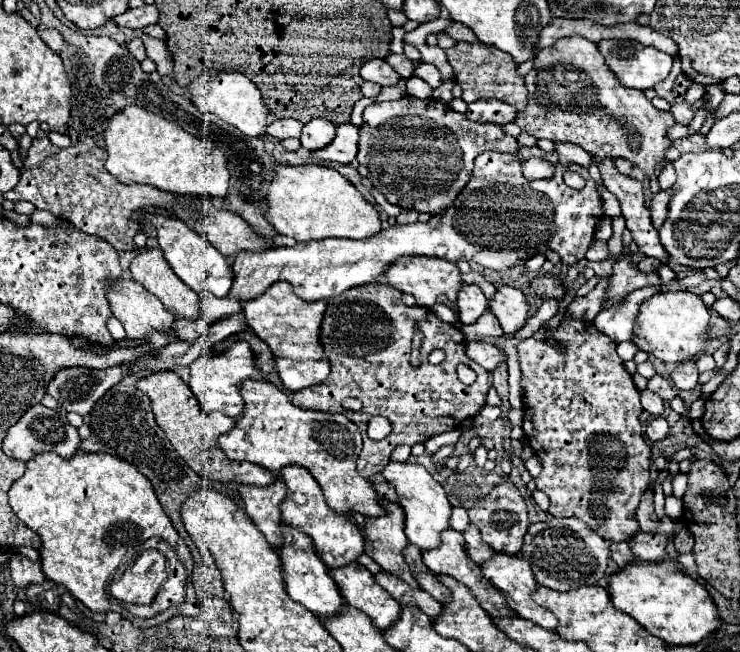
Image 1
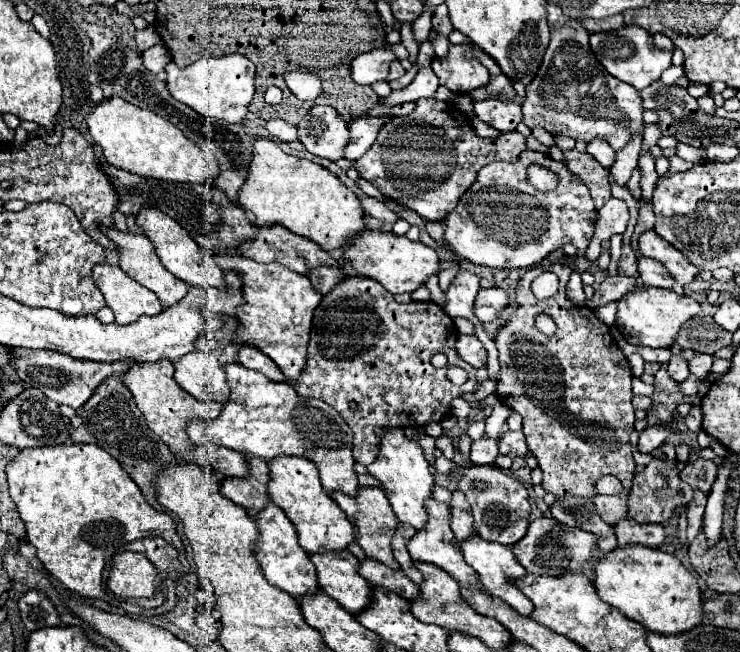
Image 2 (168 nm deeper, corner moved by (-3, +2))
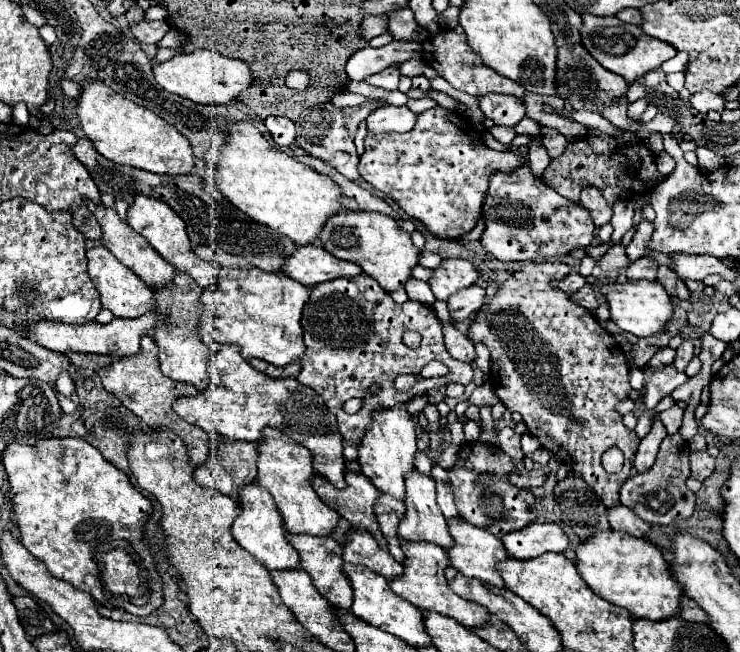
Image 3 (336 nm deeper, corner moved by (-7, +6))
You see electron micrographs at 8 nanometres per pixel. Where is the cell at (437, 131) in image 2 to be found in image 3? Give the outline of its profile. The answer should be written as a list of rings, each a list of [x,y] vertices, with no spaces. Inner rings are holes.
[[[437,104],[417,116],[413,130],[393,136],[393,140],[365,140],[359,174],[373,188],[395,200],[409,216],[421,220],[429,232],[457,240],[477,224],[491,172],[511,170],[521,162],[519,152],[495,152],[485,146],[473,124],[459,112]]]

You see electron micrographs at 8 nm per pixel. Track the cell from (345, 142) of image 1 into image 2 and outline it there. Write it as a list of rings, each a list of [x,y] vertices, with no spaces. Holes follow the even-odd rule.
[[[387,114],[381,116],[361,116],[353,122],[349,122],[349,130],[351,130],[351,140],[345,148],[345,158],[347,160],[359,160],[369,146],[373,146],[377,132],[381,130],[381,124],[385,124],[385,120],[389,120]]]

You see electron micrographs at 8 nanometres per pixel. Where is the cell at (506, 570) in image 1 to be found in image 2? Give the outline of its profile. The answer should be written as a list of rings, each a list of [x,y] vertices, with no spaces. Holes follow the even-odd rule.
[[[473,534],[473,536],[469,536],[469,540],[461,542],[461,554],[463,554],[465,562],[477,572],[483,588],[491,596],[501,598],[513,610],[521,612],[521,616],[529,616],[533,612],[533,604],[529,602],[529,598],[523,592],[519,592],[517,586],[513,586],[513,580],[525,574],[525,568],[515,560],[515,556],[511,552],[511,546],[503,546],[503,544],[497,544],[497,542],[487,542],[487,540],[481,540],[477,534]]]

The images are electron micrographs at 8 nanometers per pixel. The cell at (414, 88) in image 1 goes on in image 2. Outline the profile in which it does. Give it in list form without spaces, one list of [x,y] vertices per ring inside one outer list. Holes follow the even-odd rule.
[[[425,66],[425,68],[419,68],[415,80],[405,90],[391,92],[388,97],[380,101],[390,106],[403,104],[403,102],[417,102],[419,98],[431,98],[437,88],[439,88],[439,80],[435,72],[431,70],[431,66]]]

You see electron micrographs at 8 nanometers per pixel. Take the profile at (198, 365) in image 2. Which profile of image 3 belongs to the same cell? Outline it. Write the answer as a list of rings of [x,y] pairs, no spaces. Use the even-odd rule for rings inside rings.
[[[179,272],[173,280],[171,288],[157,290],[157,312],[165,316],[165,324],[159,324],[155,328],[155,342],[159,346],[159,364],[161,372],[167,378],[173,378],[177,382],[193,384],[199,392],[211,386],[207,366],[213,362],[213,350],[199,338],[199,312],[201,312],[201,296],[203,290],[197,286],[197,282],[191,280],[191,276],[185,276]]]

